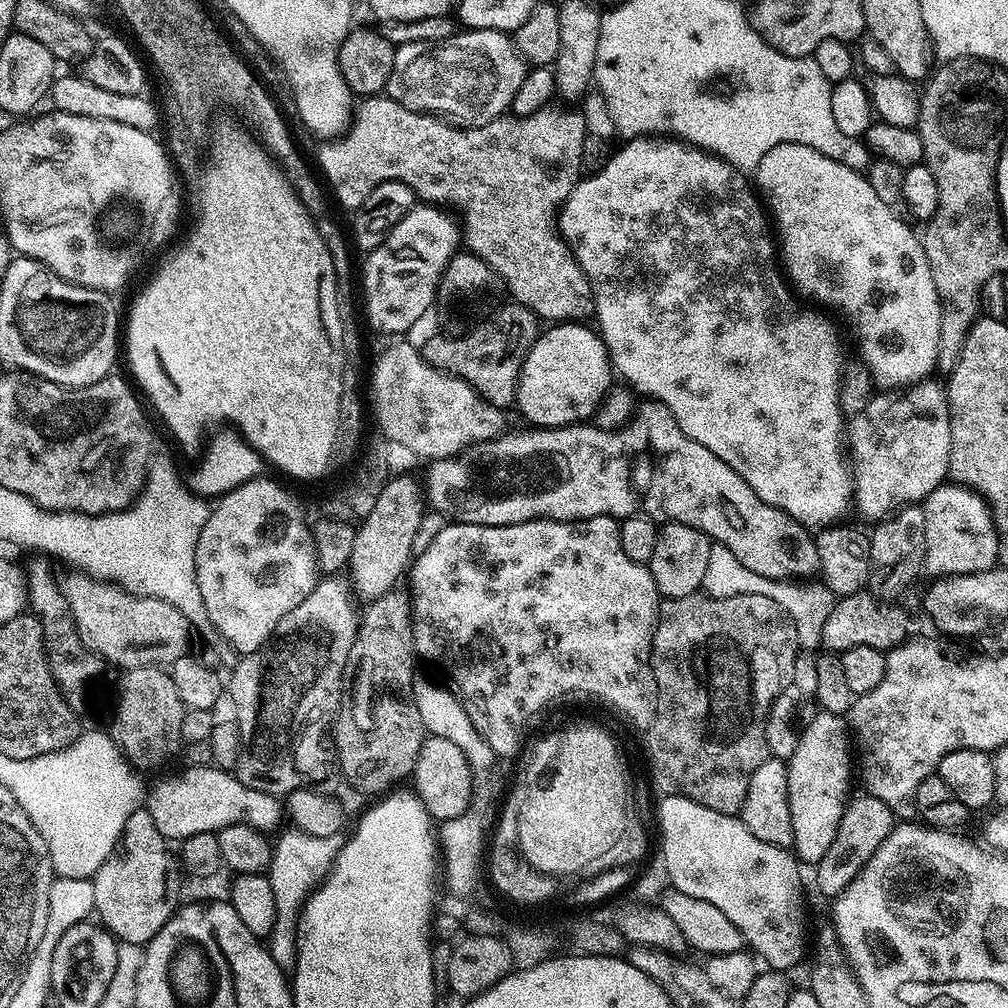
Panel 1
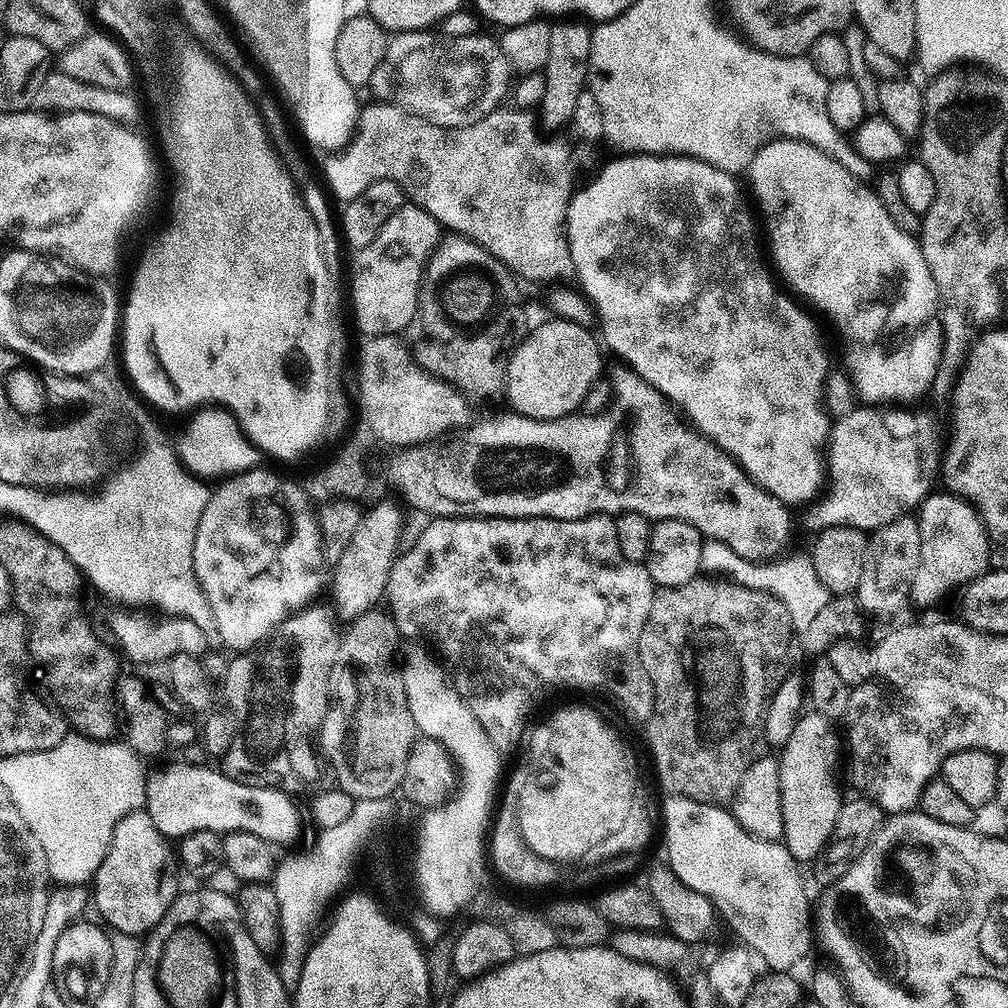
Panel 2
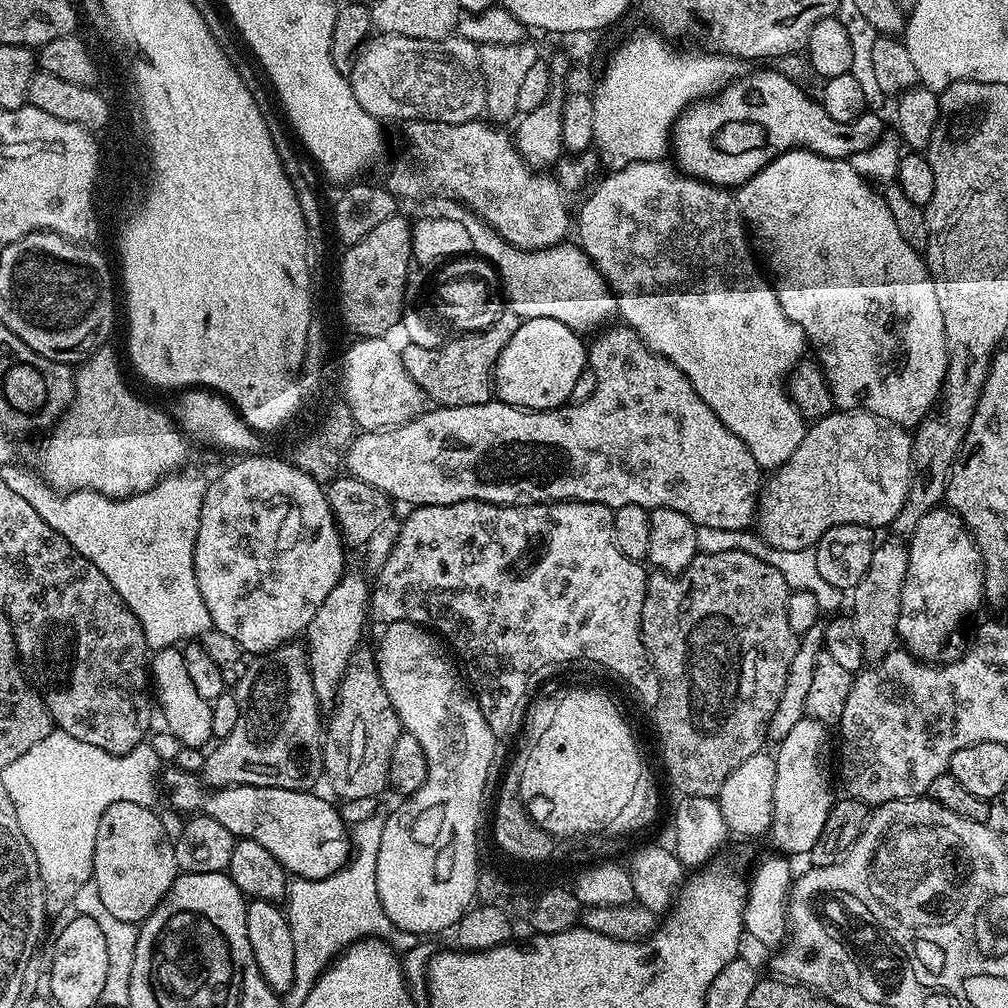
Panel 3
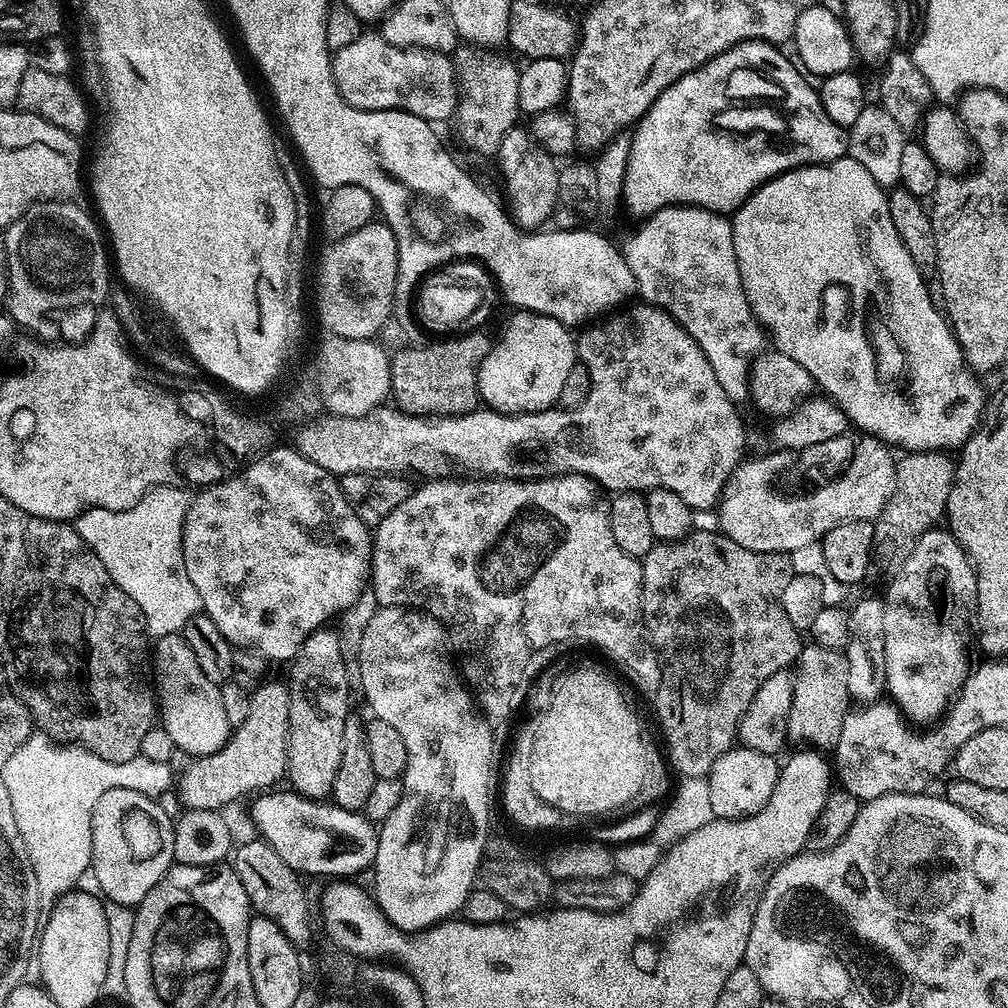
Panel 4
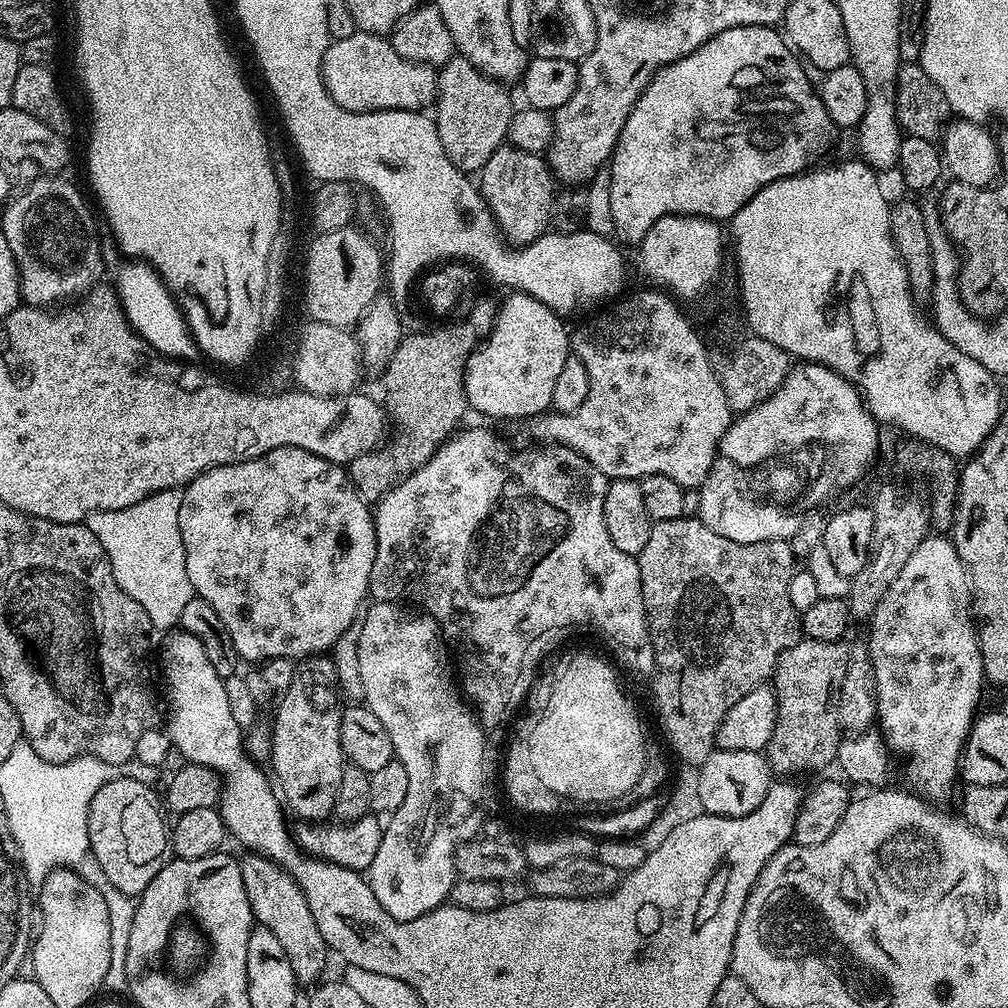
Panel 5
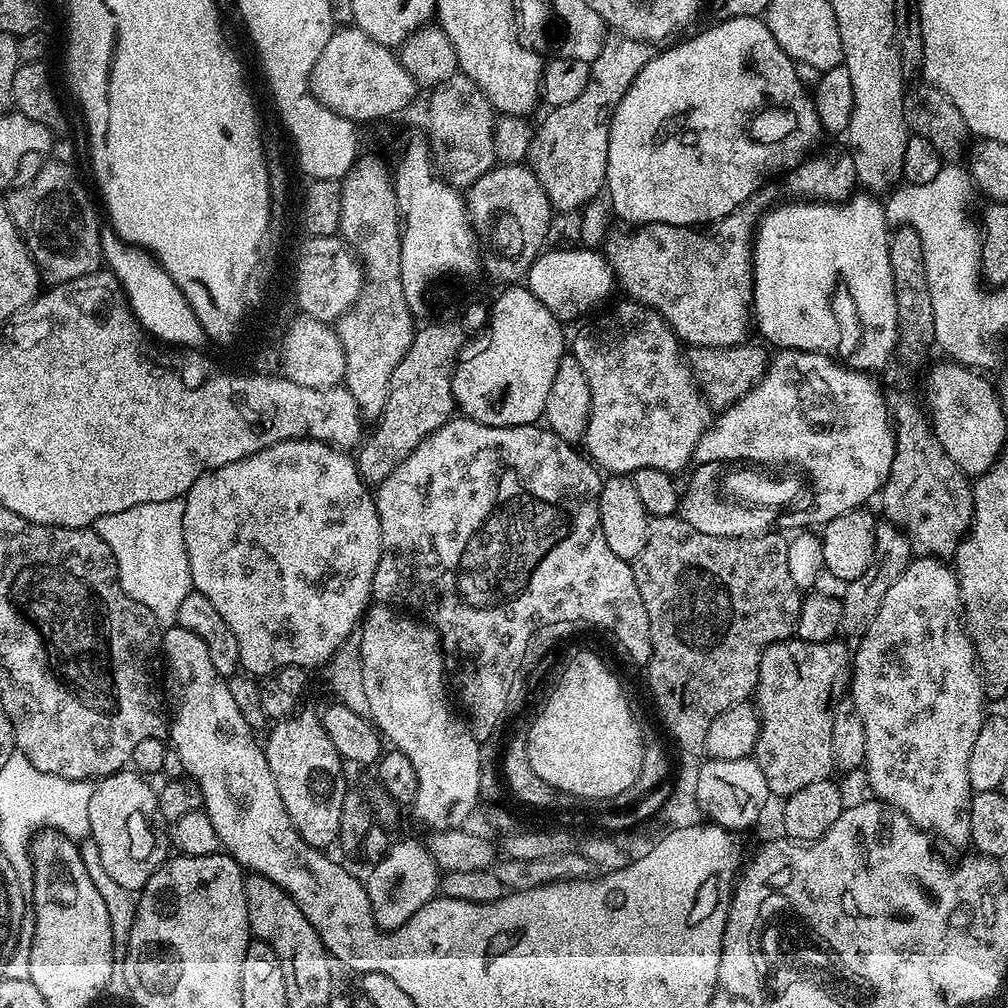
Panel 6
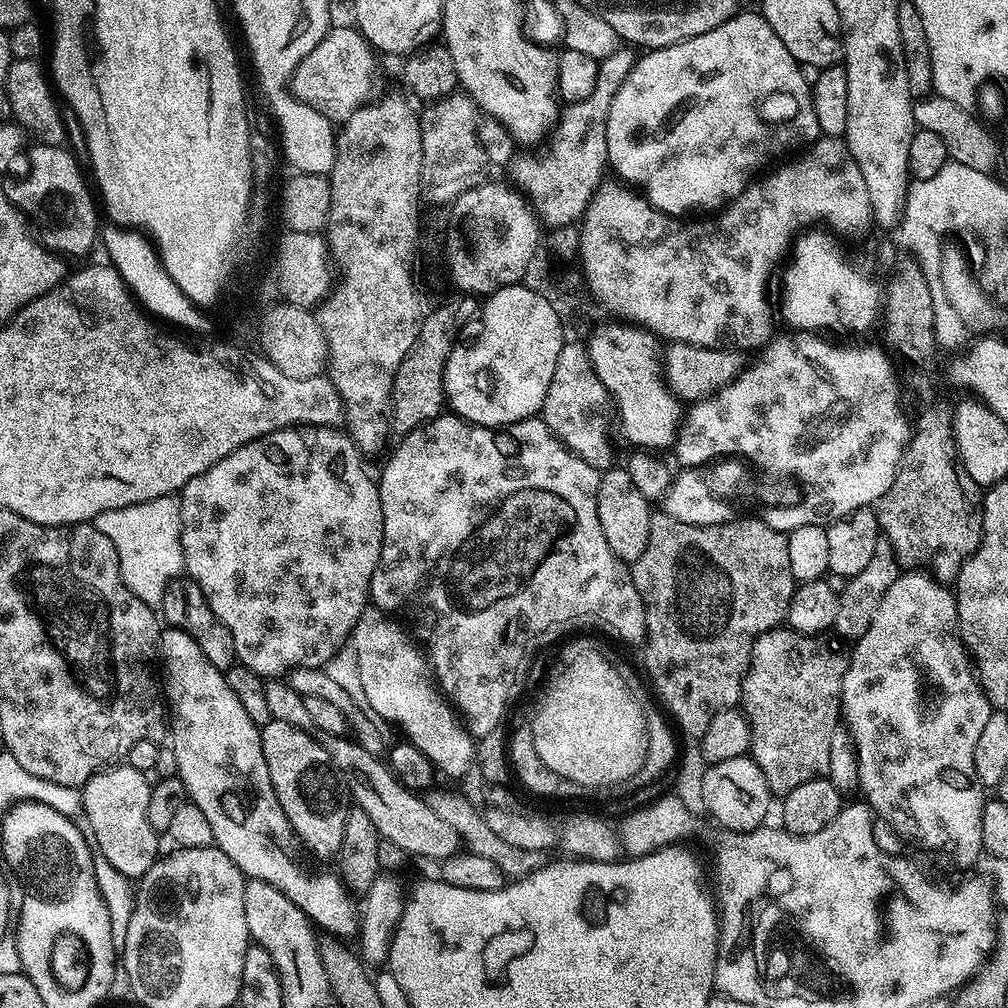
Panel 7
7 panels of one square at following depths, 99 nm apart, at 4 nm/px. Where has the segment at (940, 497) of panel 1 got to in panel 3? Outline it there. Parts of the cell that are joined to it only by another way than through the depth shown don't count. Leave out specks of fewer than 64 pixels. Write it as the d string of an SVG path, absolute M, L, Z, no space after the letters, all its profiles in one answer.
M937 506L924 515L910 533L906 547L908 569L902 586L896 635L913 656L932 662L955 634L956 627L979 604L985 603L982 554L962 518L947 506Z

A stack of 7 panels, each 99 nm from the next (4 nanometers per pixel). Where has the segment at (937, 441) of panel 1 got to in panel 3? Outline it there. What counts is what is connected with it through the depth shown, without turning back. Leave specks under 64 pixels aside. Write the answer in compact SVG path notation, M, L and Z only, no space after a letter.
M833 410L830 415L821 420L815 421L805 431L804 438L798 450L794 450L792 457L782 465L781 468L775 469L771 473L772 476L767 477L766 483L763 485L760 499L758 501L758 511L754 521L755 527L758 529L758 535L769 549L781 552L782 550L802 550L803 548L815 549L816 544L822 538L822 534L826 534L826 530L830 530L834 526L842 526L843 524L867 524L873 530L879 530L880 527L891 525L892 521L902 510L902 506L906 502L910 490L914 483L914 455L913 455L914 436L909 429L903 428L900 424L895 424L889 420L878 418L872 412L857 410L855 412L846 412L843 410Z

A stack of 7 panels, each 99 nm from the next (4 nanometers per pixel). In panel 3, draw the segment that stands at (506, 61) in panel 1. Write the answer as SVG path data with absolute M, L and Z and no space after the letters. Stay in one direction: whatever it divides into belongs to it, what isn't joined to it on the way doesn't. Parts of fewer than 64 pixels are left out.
M459 34L444 40L373 35L365 40L350 69L358 106L381 122L427 120L461 124L485 111L488 85L480 69L478 45Z

